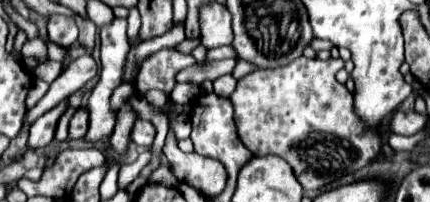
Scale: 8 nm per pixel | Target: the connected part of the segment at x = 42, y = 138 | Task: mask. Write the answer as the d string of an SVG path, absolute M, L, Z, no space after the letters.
M61 101L57 107L53 107L51 111L47 111L45 115L41 115L41 117L31 125L29 141L27 141L27 147L29 147L29 149L47 147L47 145L53 141L57 119L61 117L61 113L63 113L65 109L67 109L67 101Z

